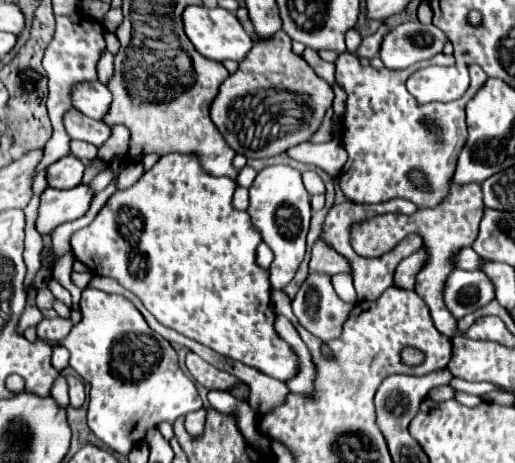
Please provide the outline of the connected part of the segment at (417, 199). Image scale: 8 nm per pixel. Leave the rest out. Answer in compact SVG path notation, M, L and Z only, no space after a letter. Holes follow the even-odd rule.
M341 53L337 57L335 81L347 93L343 115L343 147L349 153L349 161L339 175L339 187L349 201L381 203L395 197L405 197L419 209L425 209L437 207L449 195L459 153L467 143L465 105L477 95L489 77L481 67L469 65L471 87L461 99L421 105L405 89L405 81L411 73L429 65L455 65L455 57L437 53L433 59L415 63L413 67L401 71L377 71L371 65L361 67L359 59L351 53ZM411 169L425 171L431 191L415 189L407 181L407 171Z

